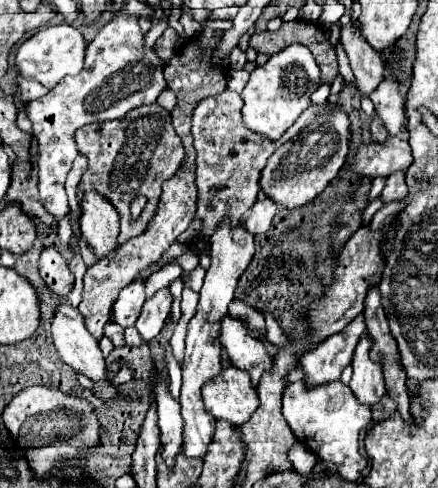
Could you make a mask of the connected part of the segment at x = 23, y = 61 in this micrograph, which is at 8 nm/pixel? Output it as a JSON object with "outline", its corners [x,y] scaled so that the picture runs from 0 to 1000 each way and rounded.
{"outline":[[[137,47],[123,55],[91,59],[78,76],[68,76],[46,92],[37,113],[37,141],[50,158],[68,158],[91,166],[96,174],[123,178],[142,158],[178,154],[187,145],[192,113],[196,113],[196,84],[187,68],[164,51]]]}

